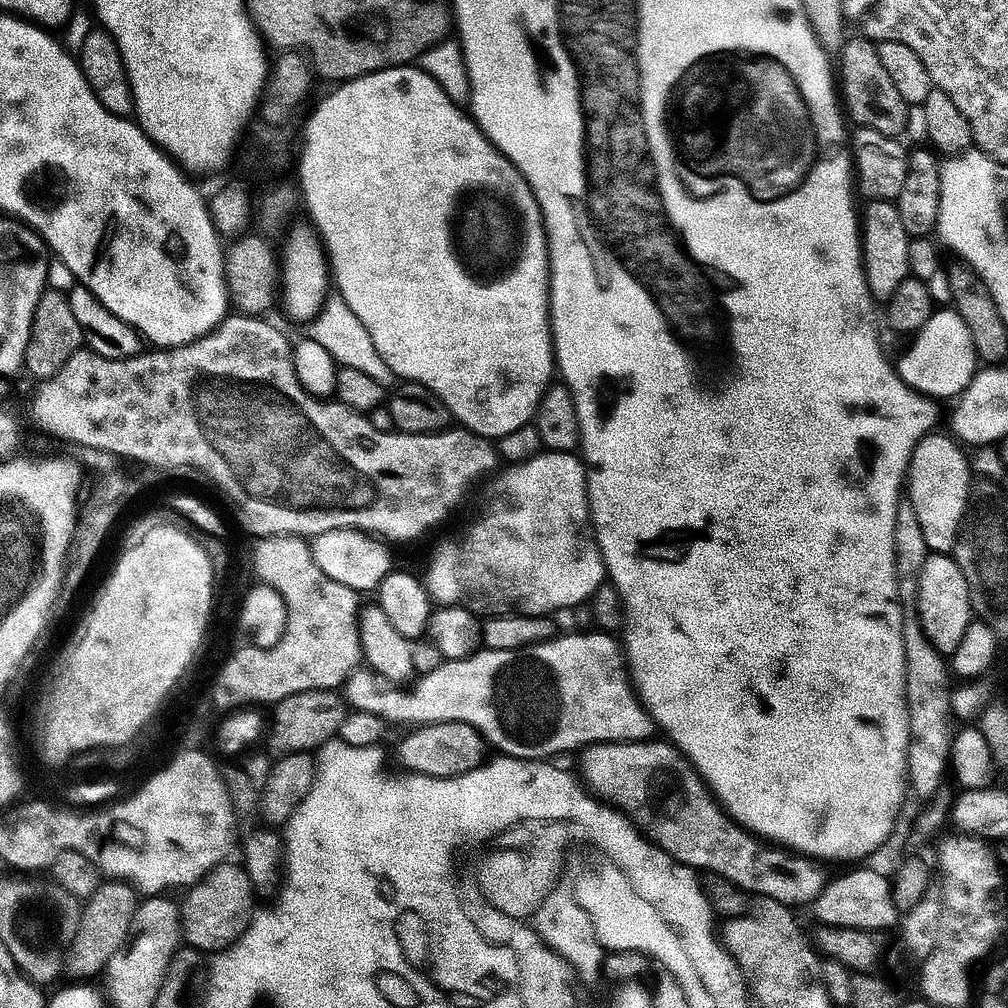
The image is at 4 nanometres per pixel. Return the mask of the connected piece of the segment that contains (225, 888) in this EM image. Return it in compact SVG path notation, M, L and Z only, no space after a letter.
M225 862L220 864L203 880L192 886L187 893L187 900L184 901L184 907L181 909L182 917L182 934L185 943L188 943L198 949L199 953L210 953L210 956L217 955L224 952L228 948L232 948L244 936L246 930L249 929L253 922L253 918L258 911L256 905L256 896L258 897L258 890L250 878L248 871L243 865L232 864L233 862Z

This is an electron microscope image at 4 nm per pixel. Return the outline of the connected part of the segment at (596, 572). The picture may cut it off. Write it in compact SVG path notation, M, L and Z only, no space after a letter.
M543 451L538 458L534 458L525 464L514 464L505 467L505 472L491 481L492 489L484 500L484 509L480 517L468 528L468 533L461 538L460 544L452 544L448 552L436 552L432 561L428 564L428 576L426 583L428 593L432 595L433 601L440 606L476 606L472 604L485 604L488 608L513 608L513 613L525 616L549 617L556 612L564 612L567 608L574 608L582 603L584 605L591 601L597 590L607 581L607 568L602 558L601 548L597 544L595 528L592 527L592 510L589 502L588 474L583 459L575 453Z

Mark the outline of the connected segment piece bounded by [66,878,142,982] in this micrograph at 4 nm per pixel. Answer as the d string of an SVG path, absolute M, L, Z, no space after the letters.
M115 878L109 879L107 882L101 883L100 889L92 895L83 905L84 914L78 934L74 938L71 949L68 954L68 962L66 965L67 975L73 976L76 982L92 982L96 975L107 973L110 958L114 958L114 954L118 954L118 950L125 948L132 939L132 927L134 926L134 918L136 912L142 903L141 893L137 892L130 884Z

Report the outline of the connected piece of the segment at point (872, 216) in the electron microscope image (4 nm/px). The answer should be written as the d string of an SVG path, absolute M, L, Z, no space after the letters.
M873 200L869 208L862 212L862 259L864 273L868 279L868 289L876 302L887 302L898 294L898 286L912 276L910 266L910 246L913 239L902 226L902 214L898 214L891 200Z

